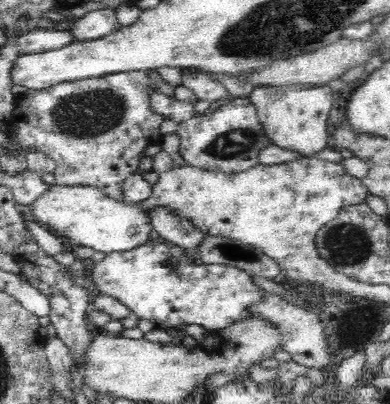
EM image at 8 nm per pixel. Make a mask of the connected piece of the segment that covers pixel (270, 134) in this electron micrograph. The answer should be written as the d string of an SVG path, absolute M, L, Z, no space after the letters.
M330 85L257 87L249 97L255 106L265 137L275 147L291 151L293 154L300 155L301 158L311 157L327 149L327 141L329 141L327 121L335 99Z

